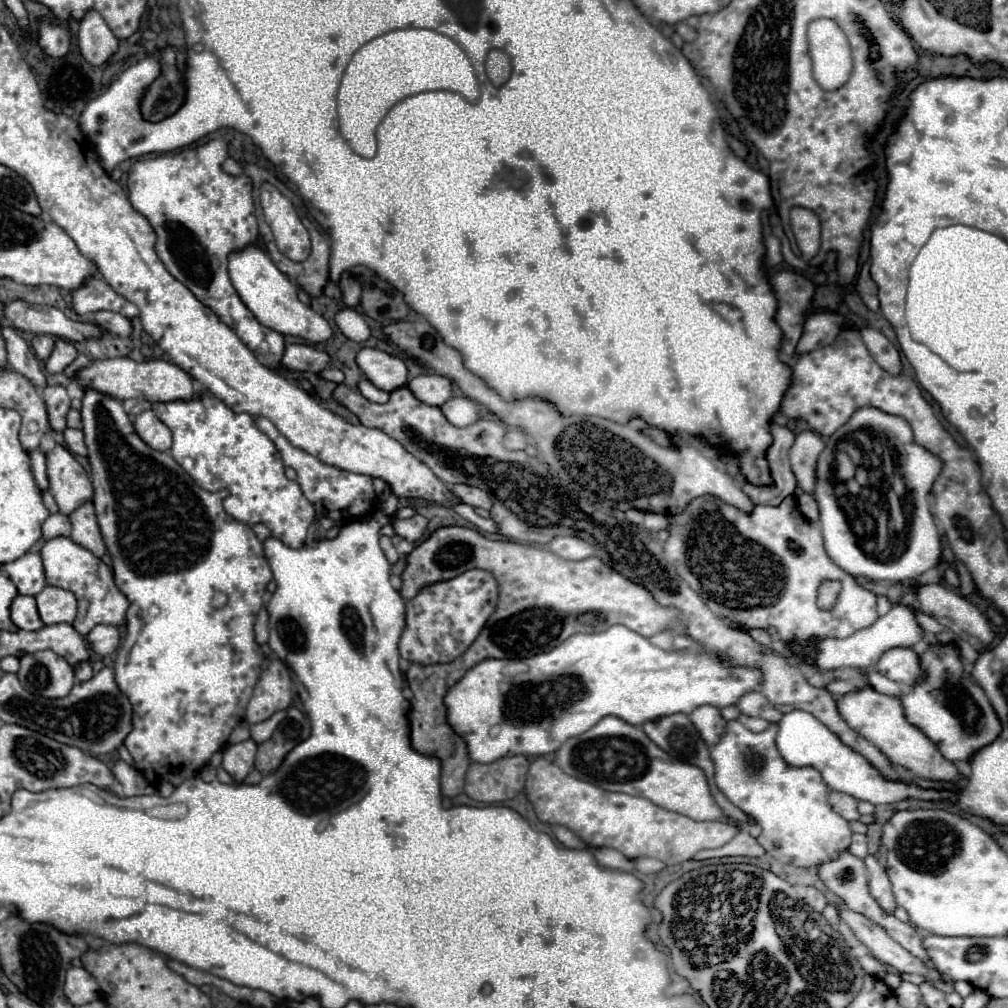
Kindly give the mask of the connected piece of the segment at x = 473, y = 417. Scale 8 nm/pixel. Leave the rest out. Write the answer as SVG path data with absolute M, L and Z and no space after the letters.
M452 397L440 407L446 415L446 419L456 427L468 427L478 421L478 405L468 397Z

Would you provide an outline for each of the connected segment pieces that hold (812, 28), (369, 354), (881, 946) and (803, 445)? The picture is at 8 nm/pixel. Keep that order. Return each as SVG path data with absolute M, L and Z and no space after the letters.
M816 19L808 25L808 45L816 83L826 91L840 89L852 73L852 53L844 31L832 19Z
M364 347L358 357L356 357L358 367L362 369L362 373L366 375L366 379L370 379L378 389L382 391L394 391L406 385L408 381L408 371L402 359L388 355L380 349L370 349Z
M836 903L836 909L838 909L838 915L842 917L842 921L852 929L856 939L860 943L864 943L878 961L886 961L886 965L890 965L898 973L918 973L932 981L940 981L938 971L928 971L928 967L924 967L924 963L920 963L920 959L916 959L908 951L904 951L904 947L900 947L884 931L884 927L880 927L866 915L860 915L852 909L842 907L842 903Z
M802 431L796 435L792 449L788 451L792 471L798 479L798 485L806 493L814 493L816 485L816 461L824 449L824 441L814 431Z

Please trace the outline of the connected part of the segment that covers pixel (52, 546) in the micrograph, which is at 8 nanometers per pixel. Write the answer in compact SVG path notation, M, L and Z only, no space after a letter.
M54 537L54 539L46 541L44 547L40 549L40 555L42 555L42 563L44 563L46 583L60 587L60 589L68 589L76 595L78 617L74 621L74 629L80 635L88 635L88 631L100 623L106 623L106 625L124 623L128 599L118 591L118 587L114 585L112 571L98 557L94 557L88 549L80 547L78 543L74 543L68 537Z

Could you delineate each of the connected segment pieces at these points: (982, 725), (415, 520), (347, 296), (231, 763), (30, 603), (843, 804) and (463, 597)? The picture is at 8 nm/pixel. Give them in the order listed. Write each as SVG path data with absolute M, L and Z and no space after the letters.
M932 643L926 647L920 655L920 667L926 675L922 675L910 693L898 697L906 721L918 727L948 761L972 761L976 751L990 745L1002 731L996 711L978 683L964 683L960 649L954 643Z
M414 515L410 519L394 519L394 531L400 537L408 539L410 543L416 543L422 537L422 533L424 533L426 523L428 521L422 515Z
M344 273L340 277L340 289L342 289L342 299L348 307L356 307L360 301L360 283L350 275Z
M252 739L228 745L224 749L222 757L222 767L232 775L234 781L244 781L244 777L252 771L254 765L254 755L256 755L256 743Z
M16 595L10 607L10 617L12 617L12 623L24 631L38 631L40 627L44 627L44 623L38 617L34 597Z
M830 793L828 795L828 805L840 815L844 817L846 821L862 821L862 823L872 823L872 815L860 815L858 809L856 809L856 799L852 799L850 795L844 795L844 793Z
M470 569L454 579L422 587L414 599L406 601L406 627L398 645L400 657L420 665L454 661L478 637L496 607L496 599L496 579L482 569Z

